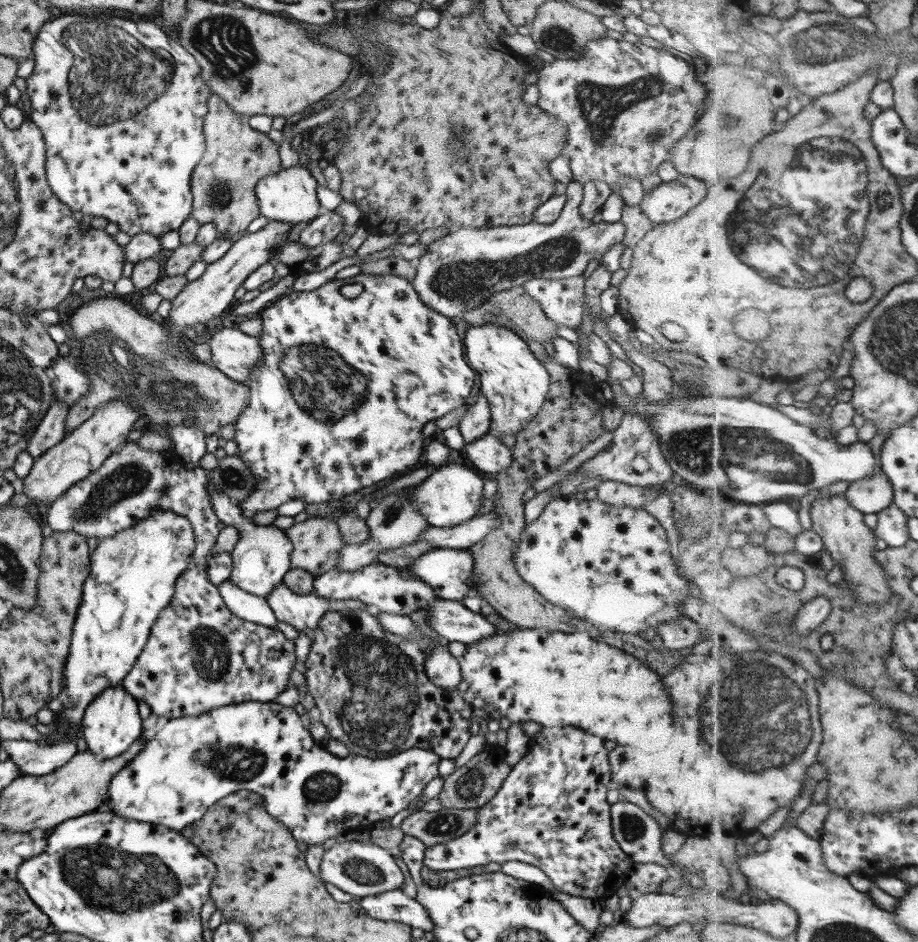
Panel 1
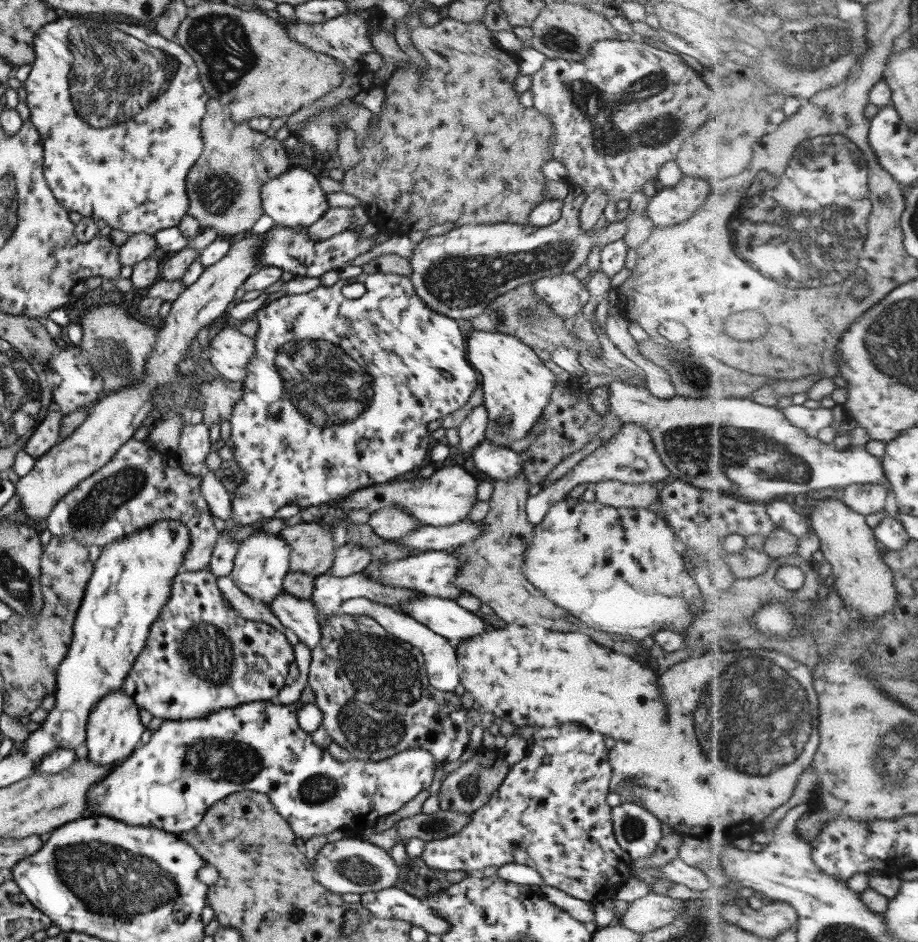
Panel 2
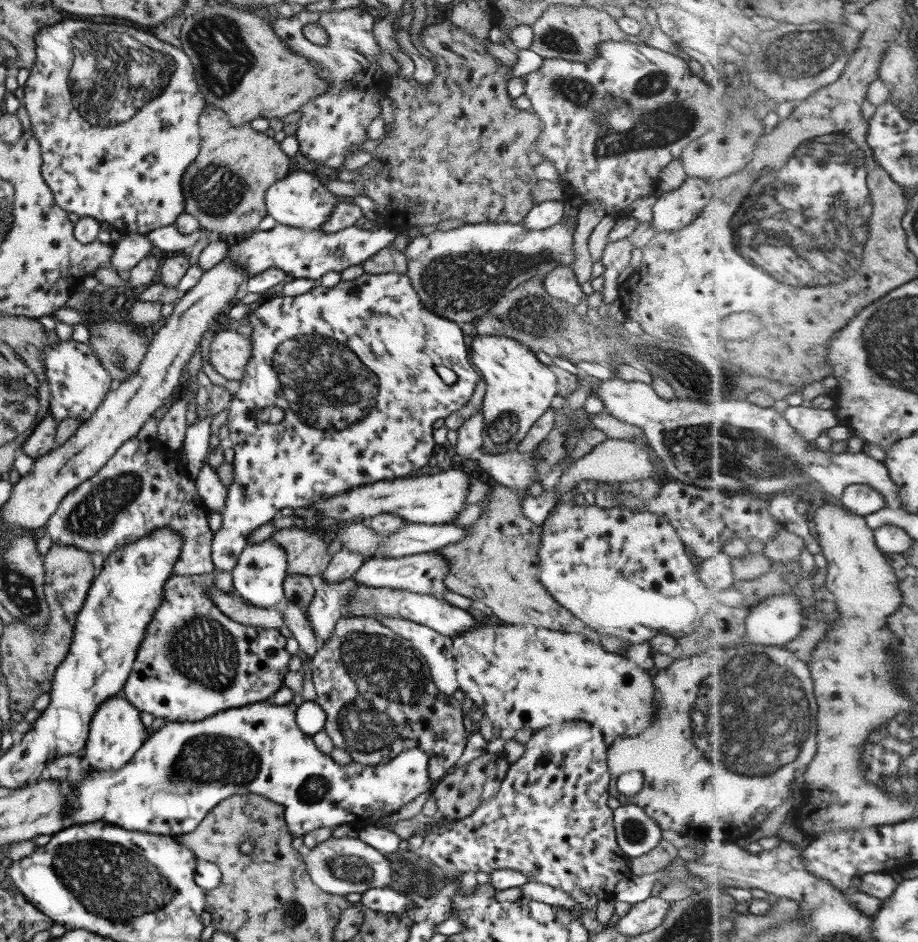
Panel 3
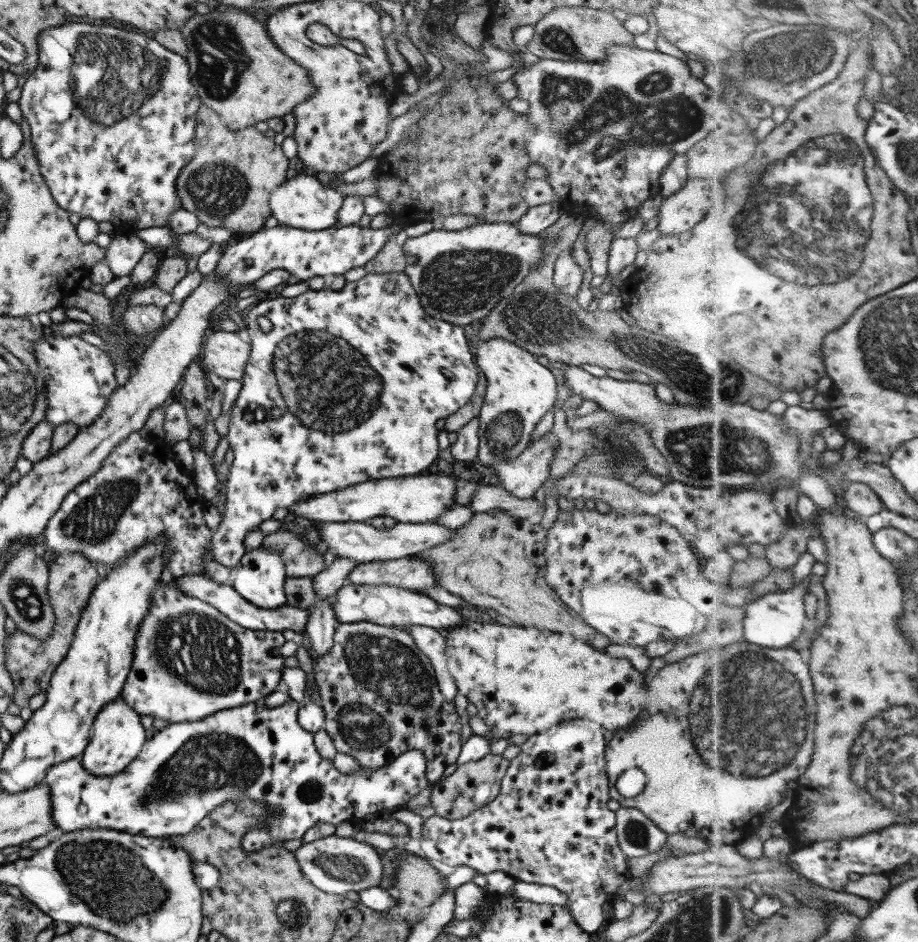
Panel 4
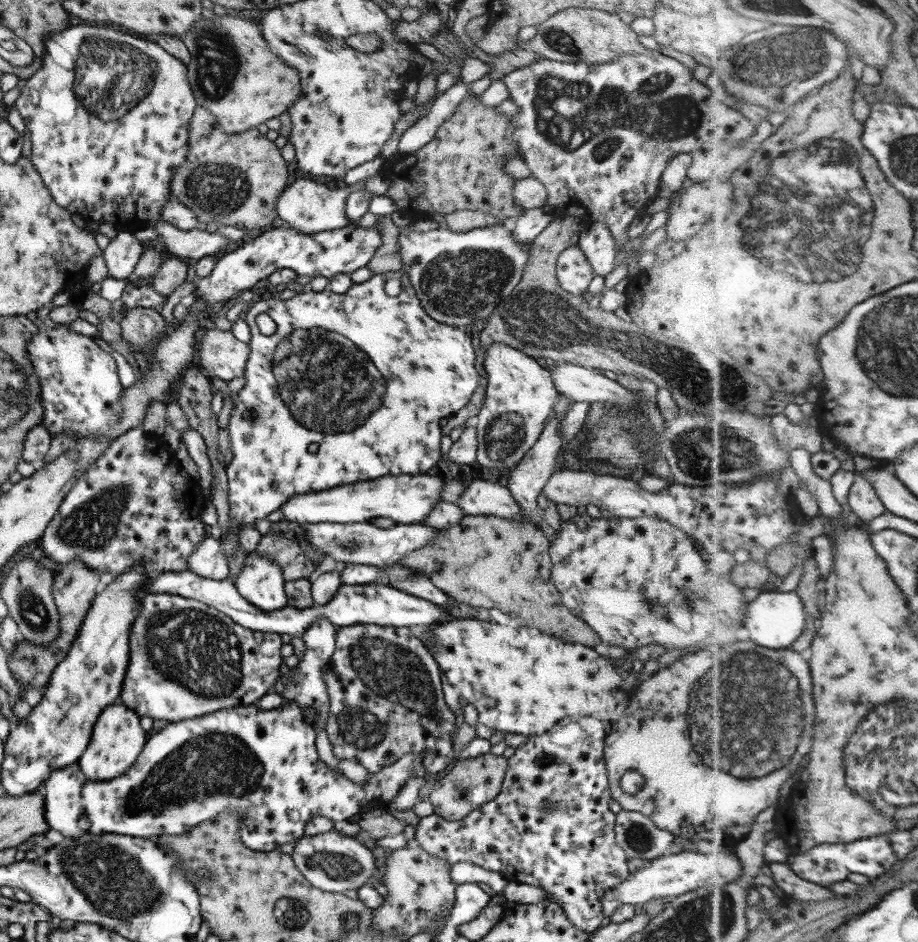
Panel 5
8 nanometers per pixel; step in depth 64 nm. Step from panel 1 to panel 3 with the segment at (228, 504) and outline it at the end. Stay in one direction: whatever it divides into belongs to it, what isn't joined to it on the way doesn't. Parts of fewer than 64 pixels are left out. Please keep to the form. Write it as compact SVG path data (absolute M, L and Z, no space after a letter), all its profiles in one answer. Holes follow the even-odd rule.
M206 461L198 469L198 474L194 479L195 491L205 507L211 511L221 514L223 511L226 488L221 485L215 470ZM267 539L259 544L249 542L241 550L237 563L230 570L234 592L249 605L270 609L282 604L284 599L282 582L286 577L285 552L281 544L275 544Z

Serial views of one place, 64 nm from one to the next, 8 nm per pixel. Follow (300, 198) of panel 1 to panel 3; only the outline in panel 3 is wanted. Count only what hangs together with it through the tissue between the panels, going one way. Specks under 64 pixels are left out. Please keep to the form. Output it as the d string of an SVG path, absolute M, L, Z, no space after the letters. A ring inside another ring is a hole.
M303 170L287 173L281 180L265 190L265 211L275 224L306 230L315 230L327 220L331 208L338 203L337 196L317 181L316 176Z

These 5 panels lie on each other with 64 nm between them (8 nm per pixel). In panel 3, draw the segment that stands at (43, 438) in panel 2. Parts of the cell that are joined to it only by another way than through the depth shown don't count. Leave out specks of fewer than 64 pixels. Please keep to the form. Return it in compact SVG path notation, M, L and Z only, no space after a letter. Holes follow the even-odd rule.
M49 414L45 415L37 421L31 434L25 439L19 450L25 453L25 457L31 458L33 461L43 457L43 454L47 454L55 448L56 428L55 418Z

